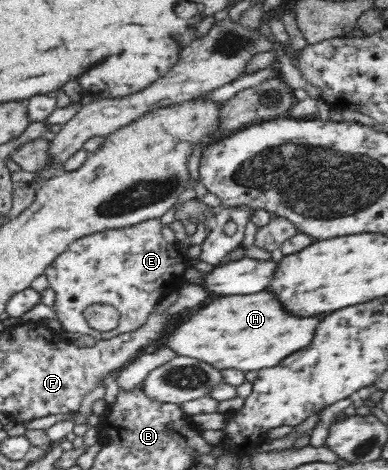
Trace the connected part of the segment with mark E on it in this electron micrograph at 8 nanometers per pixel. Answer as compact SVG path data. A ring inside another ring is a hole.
M149 220L142 221L141 224L134 225L131 228L111 229L111 231L107 231L105 233L93 233L92 235L80 238L77 241L73 241L73 243L69 244L69 247L63 253L59 254L59 257L56 257L53 260L53 263L51 263L51 265L45 269L44 274L47 276L49 287L55 290L55 305L53 305L51 308L57 319L59 319L59 321L62 323L62 327L65 329L65 331L92 335L95 339L99 340L108 340L112 337L121 335L122 333L137 331L140 327L143 327L143 325L147 323L148 317L154 312L155 306L164 297L167 297L167 295L173 291L178 291L184 285L184 273L188 269L189 259L185 257L185 255L180 251L177 243L170 243L165 241L162 233L164 227L165 225L163 225L161 221ZM96 303L107 303L109 305L114 305L121 312L118 326L114 330L97 331L88 324L84 316L84 311L87 309L87 307L89 307L89 305Z

